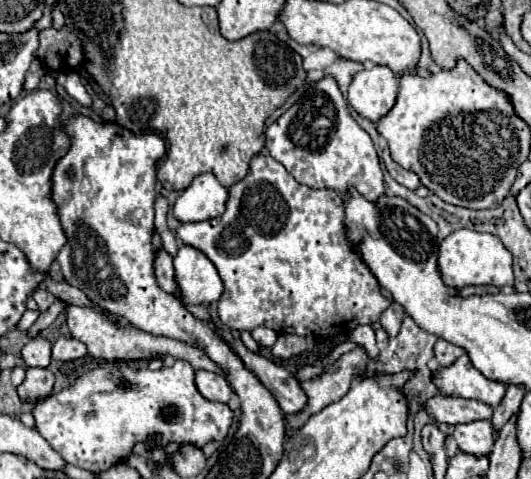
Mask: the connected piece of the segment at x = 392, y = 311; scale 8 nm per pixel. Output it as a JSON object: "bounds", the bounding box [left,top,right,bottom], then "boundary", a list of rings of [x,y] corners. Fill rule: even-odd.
{"bounds":[380,302,404,336],"boundary":[[[392,302],[380,316],[380,324],[382,328],[388,332],[388,336],[396,336],[400,332],[400,316],[404,314],[404,308],[396,302]]]}

